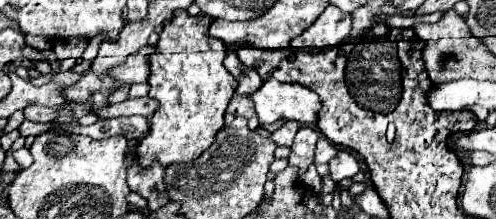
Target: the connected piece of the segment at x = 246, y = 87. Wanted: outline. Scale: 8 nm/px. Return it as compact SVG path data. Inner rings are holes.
M234 51L226 55L224 67L226 67L226 69L232 73L232 77L238 81L238 89L236 89L238 95L250 95L250 93L254 93L254 91L262 85L262 79L258 77L258 73L256 73L254 69L250 69L250 67L242 65L242 63L238 61L238 55L236 55Z

